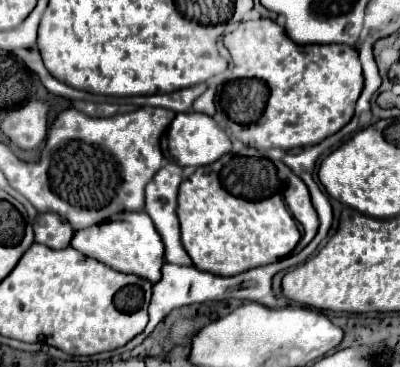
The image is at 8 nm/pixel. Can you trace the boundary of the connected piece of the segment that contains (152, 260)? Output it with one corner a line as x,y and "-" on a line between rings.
122,212
108,222
78,230
72,238
72,248
82,252
84,256
108,264
118,272
148,278
152,284
162,278
160,268
164,264
164,244
160,242
160,234
156,234
154,222
146,212

